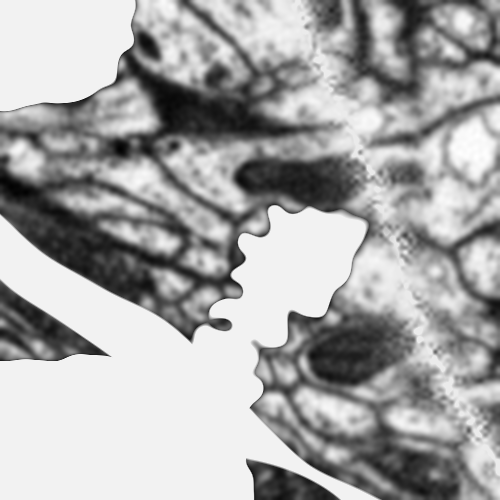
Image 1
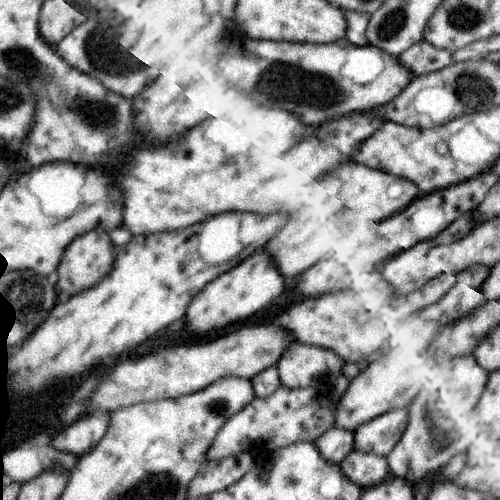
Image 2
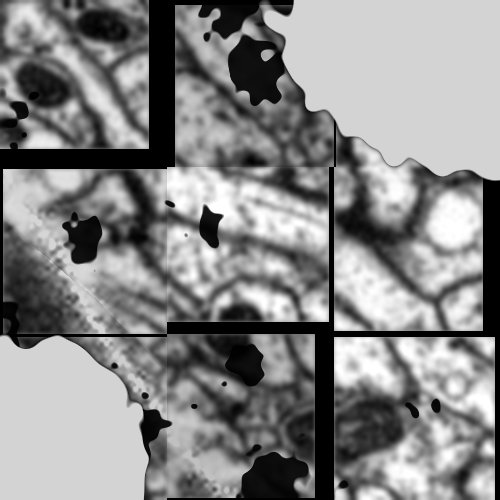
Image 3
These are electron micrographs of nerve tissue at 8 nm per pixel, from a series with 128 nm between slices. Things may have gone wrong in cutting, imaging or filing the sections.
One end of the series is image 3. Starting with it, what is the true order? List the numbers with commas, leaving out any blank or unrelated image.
3, 1, 2

